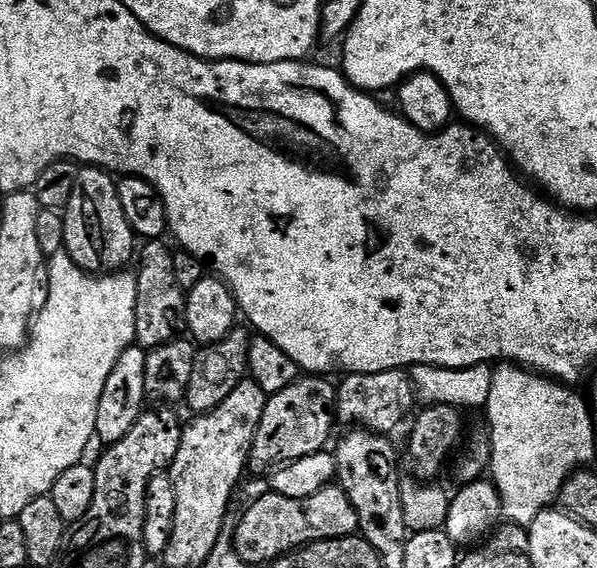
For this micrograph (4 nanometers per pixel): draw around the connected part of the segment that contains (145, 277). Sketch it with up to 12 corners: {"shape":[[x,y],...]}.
{"shape":[[165,239],[136,256],[134,339],[159,348],[186,326],[186,292]]}

